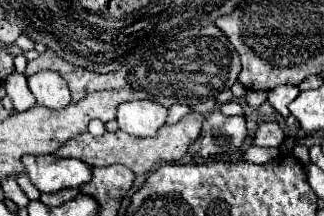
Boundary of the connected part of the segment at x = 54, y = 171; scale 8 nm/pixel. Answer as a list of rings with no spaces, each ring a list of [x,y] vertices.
[[[22,156],[22,164],[30,182],[40,192],[58,192],[64,188],[80,188],[90,180],[90,166],[76,158],[56,156]]]

